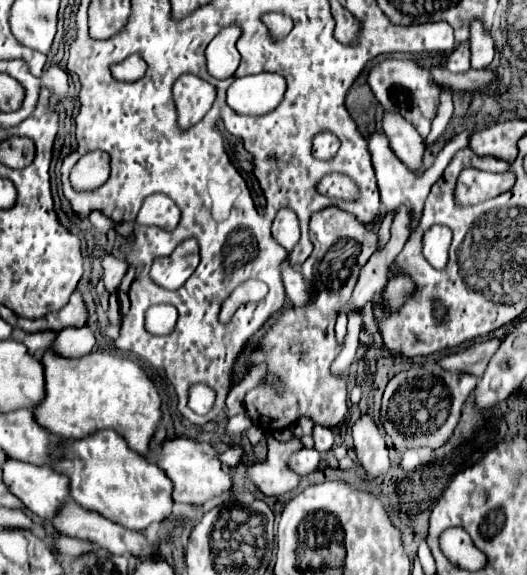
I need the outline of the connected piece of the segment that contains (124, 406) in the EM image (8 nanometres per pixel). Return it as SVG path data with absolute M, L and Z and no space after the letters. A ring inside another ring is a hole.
M53 350L43 354L45 366L45 398L33 408L35 418L49 432L63 440L81 440L93 432L111 428L121 432L129 448L145 456L151 438L161 422L161 396L153 380L143 368L125 356L107 352L91 352L81 358L61 358Z

